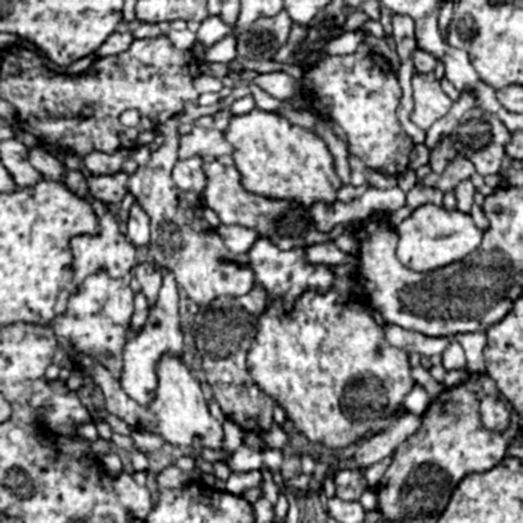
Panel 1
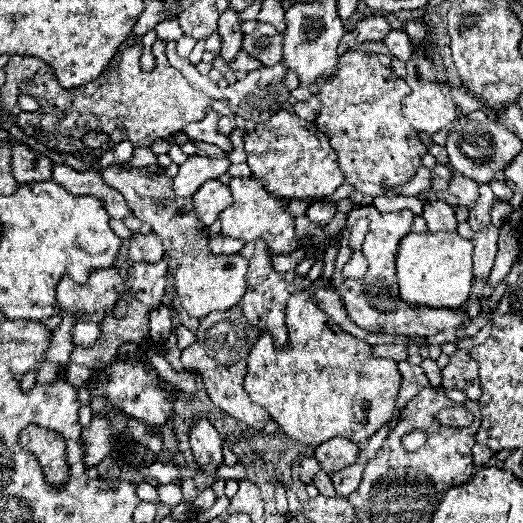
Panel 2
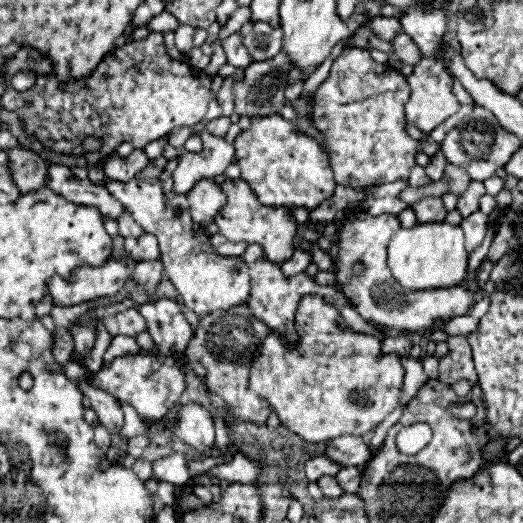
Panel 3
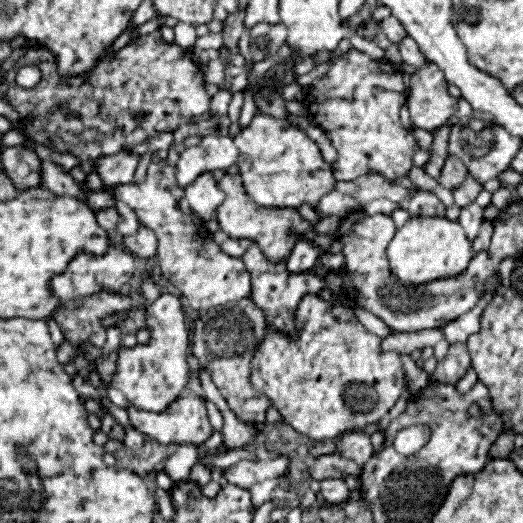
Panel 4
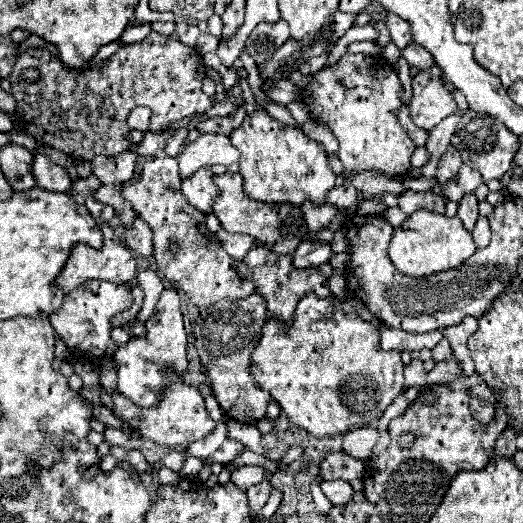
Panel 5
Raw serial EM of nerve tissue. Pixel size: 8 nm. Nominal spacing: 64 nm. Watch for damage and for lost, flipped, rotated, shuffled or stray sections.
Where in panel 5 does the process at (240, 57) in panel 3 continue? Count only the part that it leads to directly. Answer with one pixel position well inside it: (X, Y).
(234, 17)

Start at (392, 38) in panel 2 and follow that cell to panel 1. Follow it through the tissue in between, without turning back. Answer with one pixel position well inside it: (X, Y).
(423, 62)

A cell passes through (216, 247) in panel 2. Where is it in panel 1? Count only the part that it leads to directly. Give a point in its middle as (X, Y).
(239, 239)

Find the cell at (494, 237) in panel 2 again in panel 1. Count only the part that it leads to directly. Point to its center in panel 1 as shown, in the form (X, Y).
(464, 194)

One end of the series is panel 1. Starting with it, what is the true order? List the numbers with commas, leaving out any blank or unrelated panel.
1, 5, 4, 3, 2

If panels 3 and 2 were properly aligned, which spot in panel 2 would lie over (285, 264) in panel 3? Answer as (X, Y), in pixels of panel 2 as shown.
(283, 257)

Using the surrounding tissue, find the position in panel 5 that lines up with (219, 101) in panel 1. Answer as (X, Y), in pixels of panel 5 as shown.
(225, 102)

